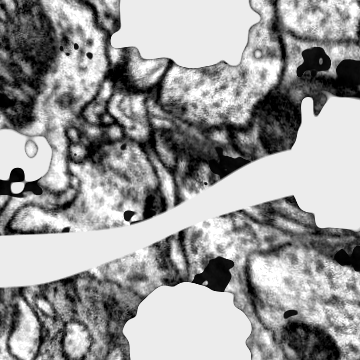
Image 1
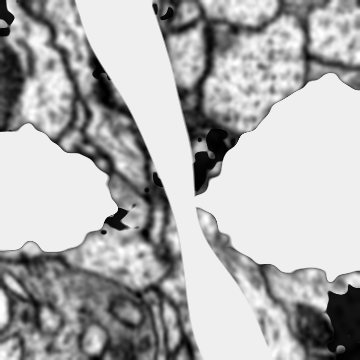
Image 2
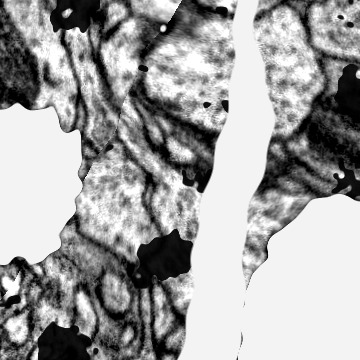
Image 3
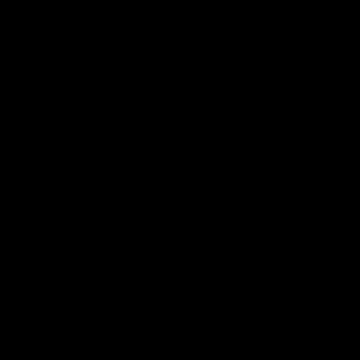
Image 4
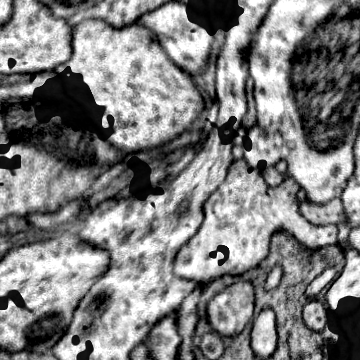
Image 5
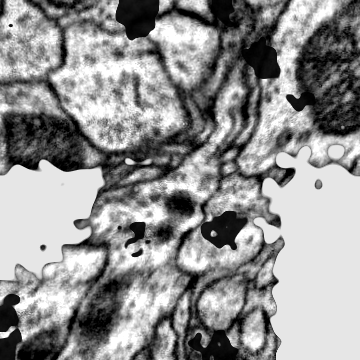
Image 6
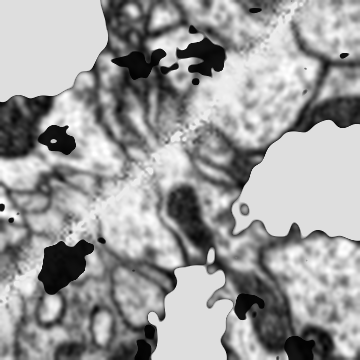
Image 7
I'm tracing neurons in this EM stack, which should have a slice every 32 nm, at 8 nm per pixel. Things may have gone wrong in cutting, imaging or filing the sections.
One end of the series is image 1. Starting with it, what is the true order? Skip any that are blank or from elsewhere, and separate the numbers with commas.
1, 2, 3, 5, 6, 7

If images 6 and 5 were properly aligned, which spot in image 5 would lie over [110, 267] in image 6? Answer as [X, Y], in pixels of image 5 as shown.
[108, 272]

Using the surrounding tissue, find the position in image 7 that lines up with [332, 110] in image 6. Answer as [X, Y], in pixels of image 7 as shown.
[12, 134]

